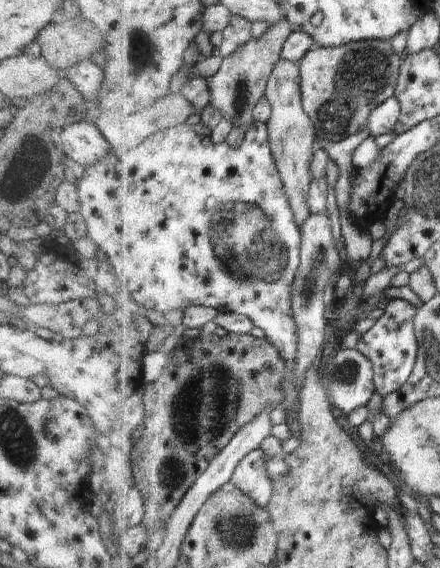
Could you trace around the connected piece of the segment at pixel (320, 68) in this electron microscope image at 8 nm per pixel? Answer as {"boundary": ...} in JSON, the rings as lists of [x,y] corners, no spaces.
{"boundary":[[[391,40],[352,41],[341,47],[315,45],[301,62],[301,89],[304,90],[305,111],[313,118],[319,139],[340,142],[365,129],[378,107],[396,95],[403,67],[403,57],[395,51]]]}

